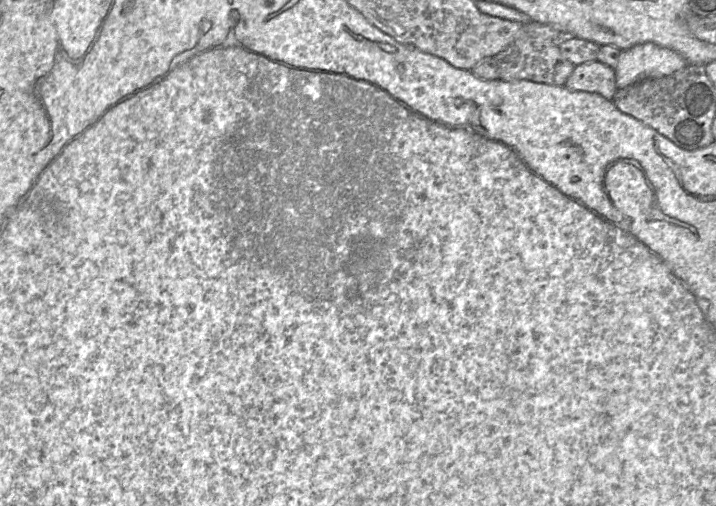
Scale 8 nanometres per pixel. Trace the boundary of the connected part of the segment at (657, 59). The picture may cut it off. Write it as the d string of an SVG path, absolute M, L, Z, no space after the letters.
M652 42L638 44L620 53L614 69L616 87L626 88L648 78L671 75L688 64L678 52Z

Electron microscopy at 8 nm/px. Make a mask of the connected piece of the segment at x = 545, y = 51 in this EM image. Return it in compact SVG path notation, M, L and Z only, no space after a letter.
M520 38L494 56L499 67L499 79L507 82L534 82L552 86L564 86L575 65L567 60L558 45L542 38Z

